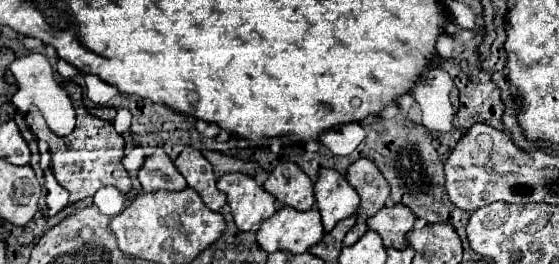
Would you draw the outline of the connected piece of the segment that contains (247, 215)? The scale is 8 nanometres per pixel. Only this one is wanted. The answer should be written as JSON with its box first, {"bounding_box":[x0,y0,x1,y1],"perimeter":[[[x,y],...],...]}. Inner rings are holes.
{"bounding_box":[217,174,275,230],"perimeter":[[[227,174],[217,180],[217,188],[225,192],[233,220],[239,230],[257,228],[263,220],[275,214],[275,198],[265,192],[251,176]]]}

